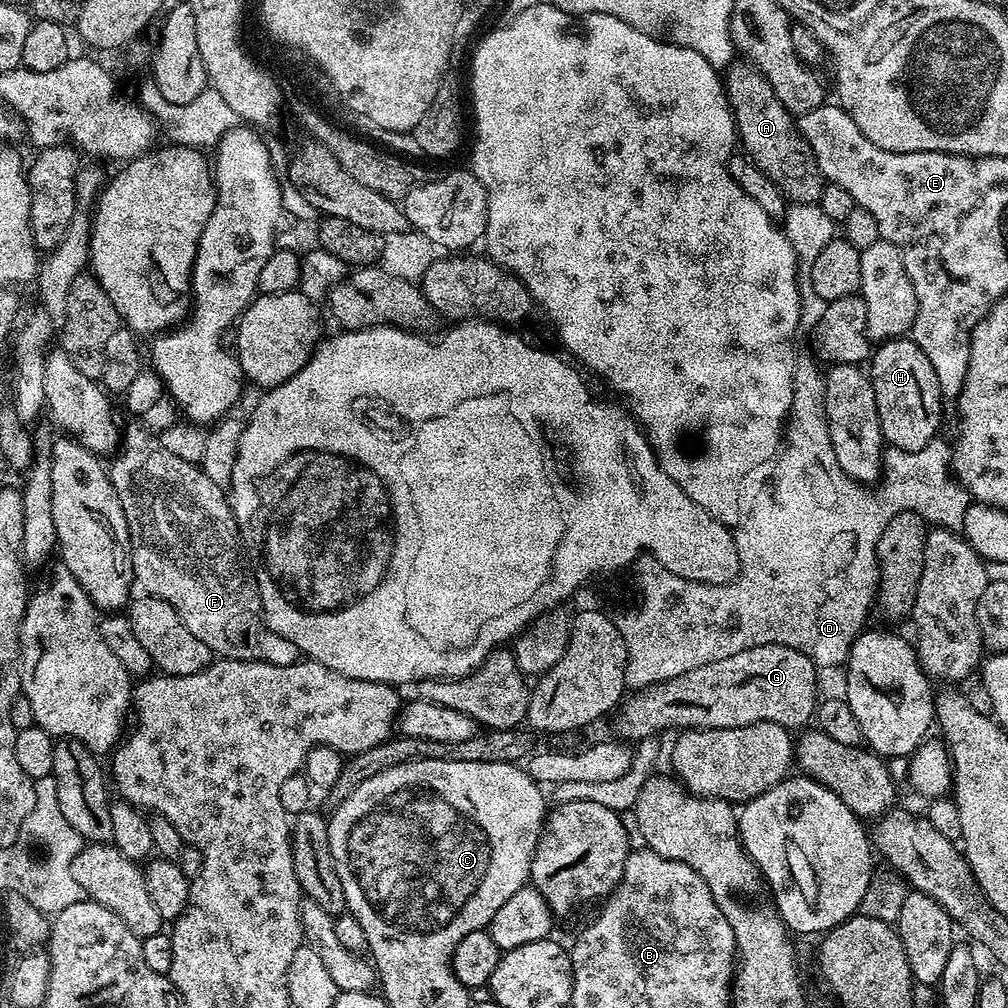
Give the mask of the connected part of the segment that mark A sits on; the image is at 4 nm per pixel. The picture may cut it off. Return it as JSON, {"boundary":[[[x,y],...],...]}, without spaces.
{"boundary":[[[747,62],[733,63],[724,74],[725,96],[736,119],[739,143],[743,153],[781,191],[792,204],[815,204],[826,183],[812,156],[812,148],[801,136],[791,112],[779,102],[773,87],[756,68]]]}

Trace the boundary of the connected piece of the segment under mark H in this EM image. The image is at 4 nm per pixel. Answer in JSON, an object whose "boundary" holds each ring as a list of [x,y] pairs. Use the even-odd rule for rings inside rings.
{"boundary":[[[911,338],[885,340],[871,353],[870,375],[874,386],[874,398],[878,402],[878,418],[882,426],[885,441],[893,449],[901,452],[921,452],[931,440],[937,439],[940,428],[940,415],[946,407],[938,386],[938,374],[934,374],[934,366],[930,366],[930,358],[922,354],[922,350]]]}

